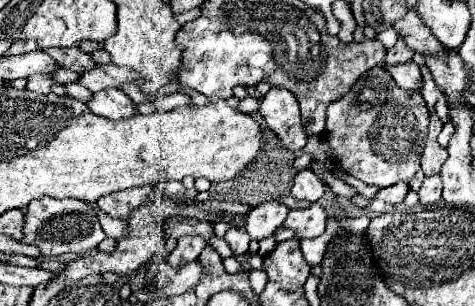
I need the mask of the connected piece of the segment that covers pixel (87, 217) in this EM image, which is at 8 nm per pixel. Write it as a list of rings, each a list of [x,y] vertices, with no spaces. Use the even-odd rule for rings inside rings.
[[[46,196],[46,198],[30,202],[30,206],[24,214],[22,238],[18,242],[38,246],[40,256],[52,258],[52,256],[60,256],[60,254],[68,254],[68,252],[74,252],[74,254],[88,252],[88,250],[96,248],[104,238],[106,238],[106,234],[102,232],[98,218],[94,216],[94,210],[86,202],[74,200],[74,198],[56,200],[56,198]]]

